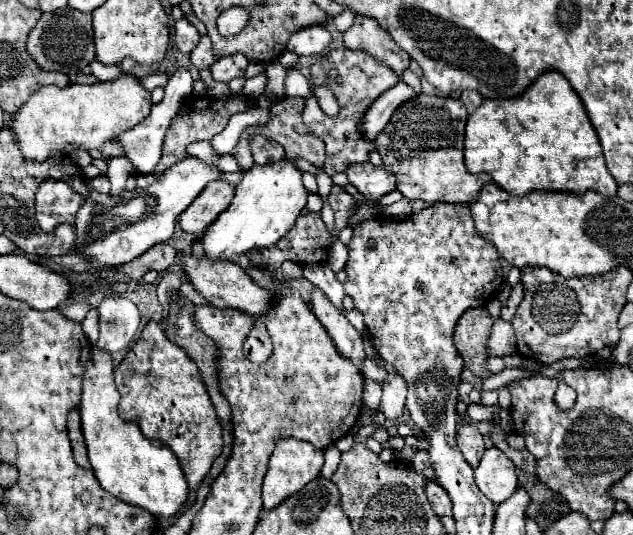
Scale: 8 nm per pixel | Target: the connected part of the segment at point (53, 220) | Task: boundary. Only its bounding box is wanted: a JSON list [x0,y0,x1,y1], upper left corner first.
[36,179,86,233]

